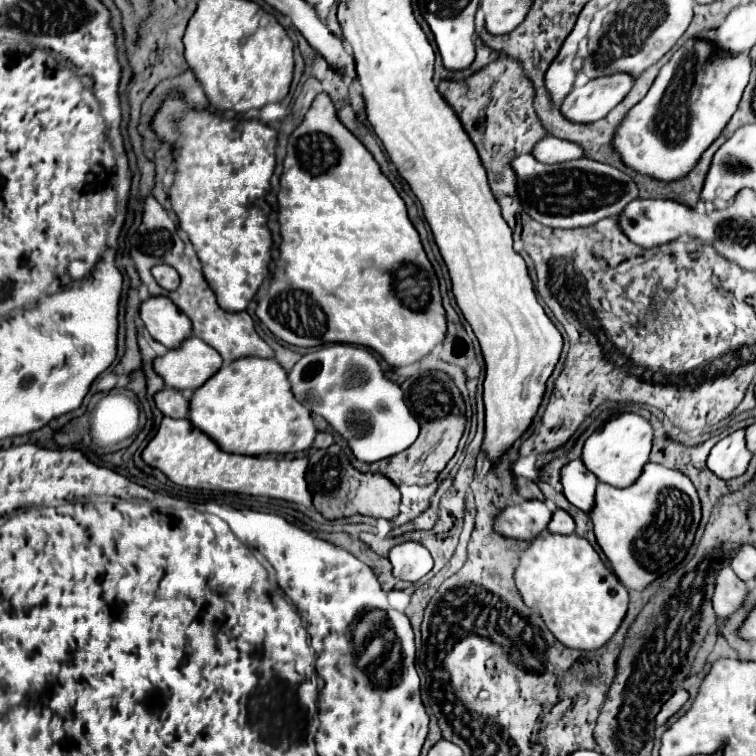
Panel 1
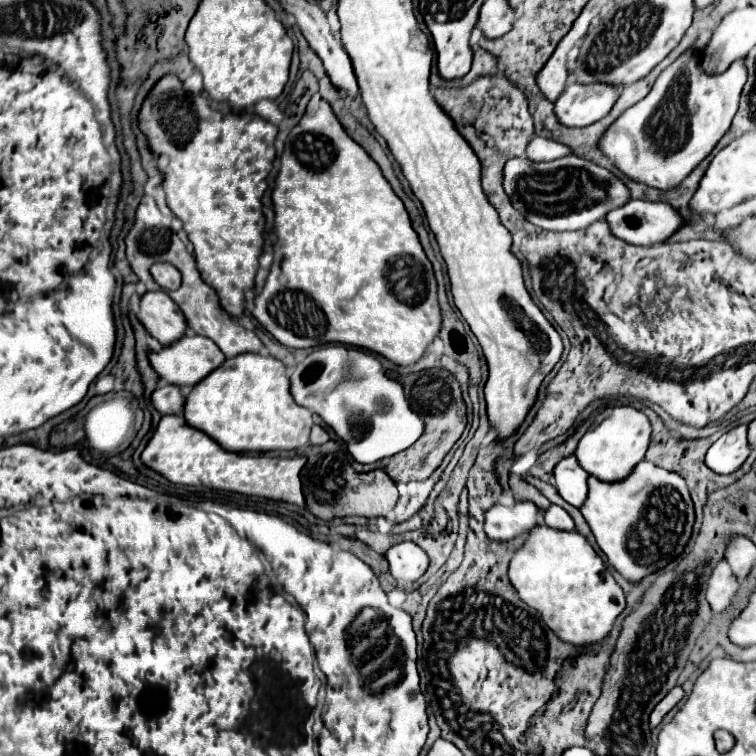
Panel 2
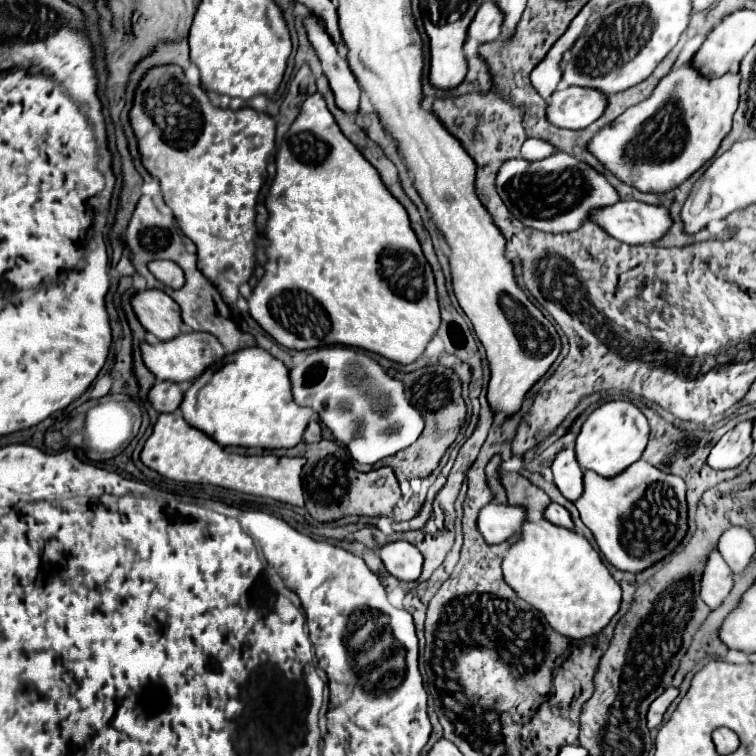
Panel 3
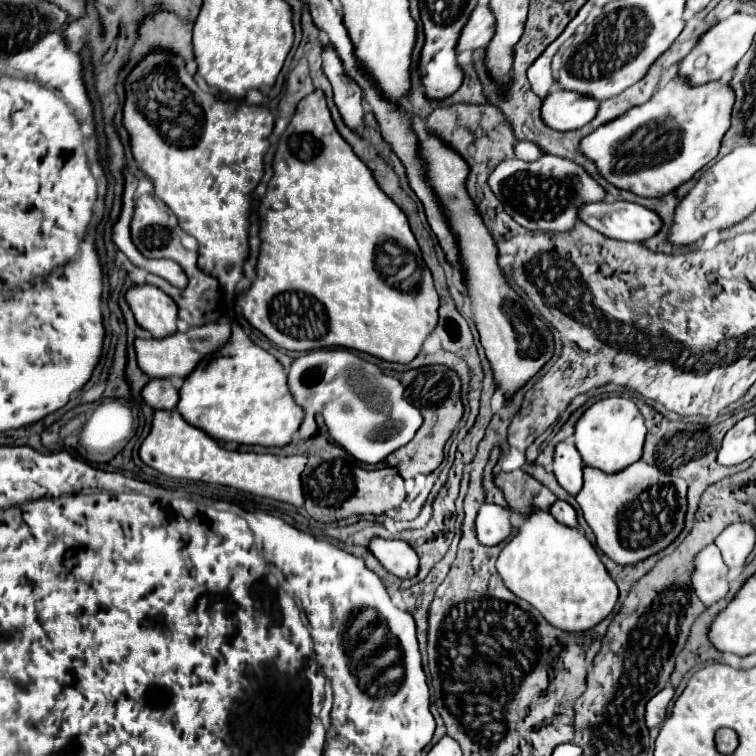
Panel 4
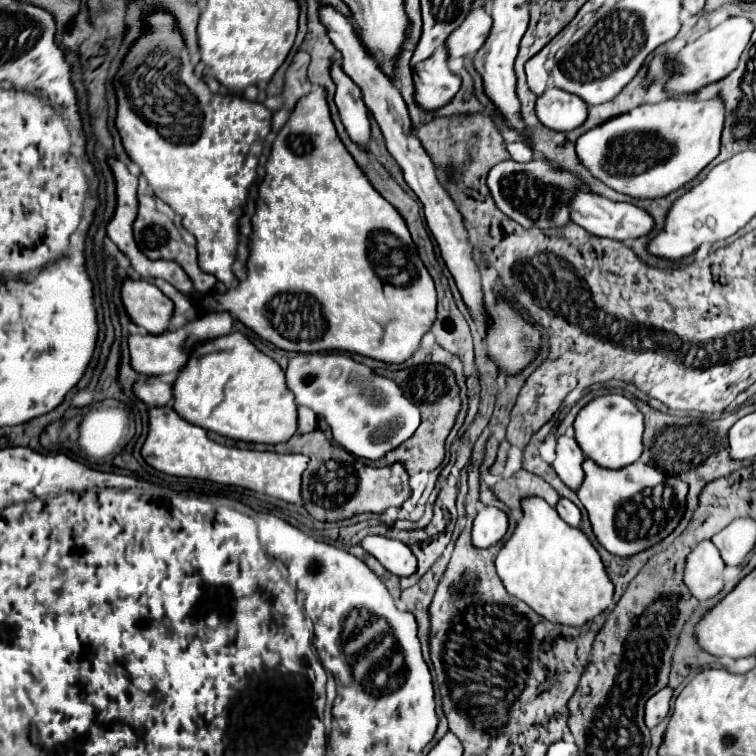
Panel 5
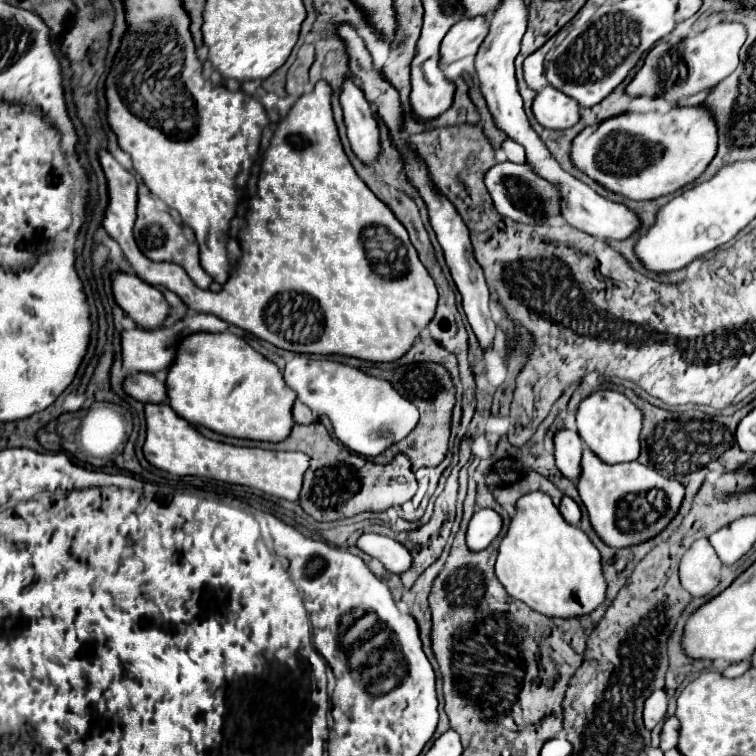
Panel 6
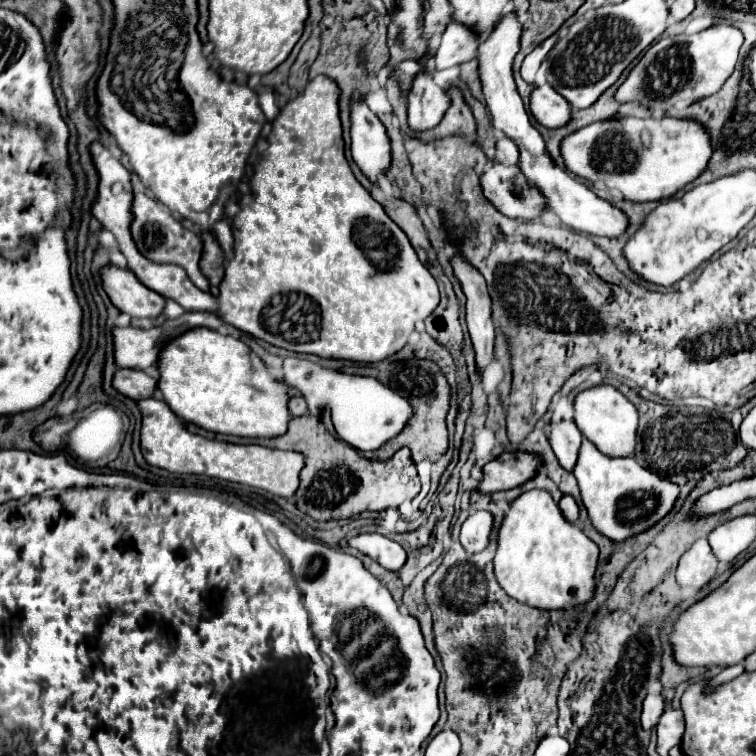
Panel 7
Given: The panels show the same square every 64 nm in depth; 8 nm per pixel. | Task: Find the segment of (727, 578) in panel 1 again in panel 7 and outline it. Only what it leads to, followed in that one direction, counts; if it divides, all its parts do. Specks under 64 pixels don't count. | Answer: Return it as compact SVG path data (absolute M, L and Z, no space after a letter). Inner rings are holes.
M700 538L680 558L678 570L676 570L676 580L680 586L702 590L710 584L716 570L718 570L718 560L716 560L708 540Z

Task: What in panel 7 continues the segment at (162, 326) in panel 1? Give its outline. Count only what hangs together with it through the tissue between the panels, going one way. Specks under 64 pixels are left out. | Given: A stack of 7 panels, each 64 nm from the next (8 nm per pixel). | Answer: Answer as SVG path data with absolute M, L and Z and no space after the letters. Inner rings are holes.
M106 266L102 270L102 280L106 294L110 296L112 304L120 308L120 312L138 320L156 320L162 316L166 298L146 288L130 270Z

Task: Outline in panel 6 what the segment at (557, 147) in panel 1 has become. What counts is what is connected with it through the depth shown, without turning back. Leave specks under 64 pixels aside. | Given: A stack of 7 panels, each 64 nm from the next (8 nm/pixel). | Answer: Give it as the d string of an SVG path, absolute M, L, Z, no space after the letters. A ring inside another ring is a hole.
M506 140L506 142L502 144L502 150L506 152L506 156L508 156L510 162L516 162L516 164L524 164L524 162L526 162L524 146L522 146L522 144L516 144L514 140Z

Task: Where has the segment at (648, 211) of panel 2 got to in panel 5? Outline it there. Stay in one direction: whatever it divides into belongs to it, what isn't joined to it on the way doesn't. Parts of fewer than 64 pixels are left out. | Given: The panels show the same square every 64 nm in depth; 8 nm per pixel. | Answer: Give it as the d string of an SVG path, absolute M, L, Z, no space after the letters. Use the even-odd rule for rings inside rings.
M578 190L576 196L572 198L570 218L572 218L572 222L586 228L594 236L612 238L612 240L620 240L620 242L636 240L636 238L646 236L646 234L650 234L654 230L652 216L648 216L648 212L644 212L642 208L638 208L638 206L634 206L630 202L612 202L612 200L602 198L598 194L594 194L594 192L588 192L588 190Z

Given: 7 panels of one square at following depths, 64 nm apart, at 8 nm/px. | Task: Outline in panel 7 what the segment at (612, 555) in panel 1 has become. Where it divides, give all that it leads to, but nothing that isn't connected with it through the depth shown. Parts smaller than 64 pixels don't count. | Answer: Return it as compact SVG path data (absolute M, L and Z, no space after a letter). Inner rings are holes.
M588 440L582 442L574 476L594 528L610 540L628 540L628 536L636 536L656 526L672 512L680 494L680 488L674 482L642 468L634 458L608 458Z

